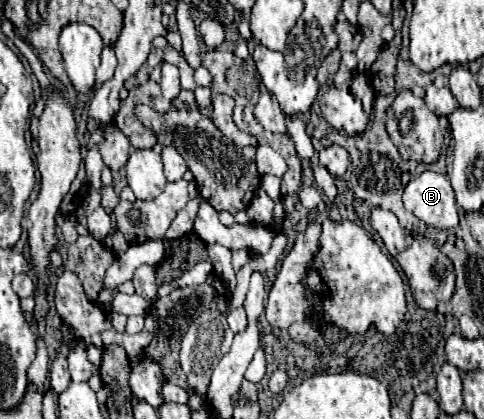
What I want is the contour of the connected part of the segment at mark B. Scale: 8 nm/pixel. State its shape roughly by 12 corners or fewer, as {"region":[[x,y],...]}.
{"region":[[422,172],[404,206],[428,226],[458,226],[448,176]]}

